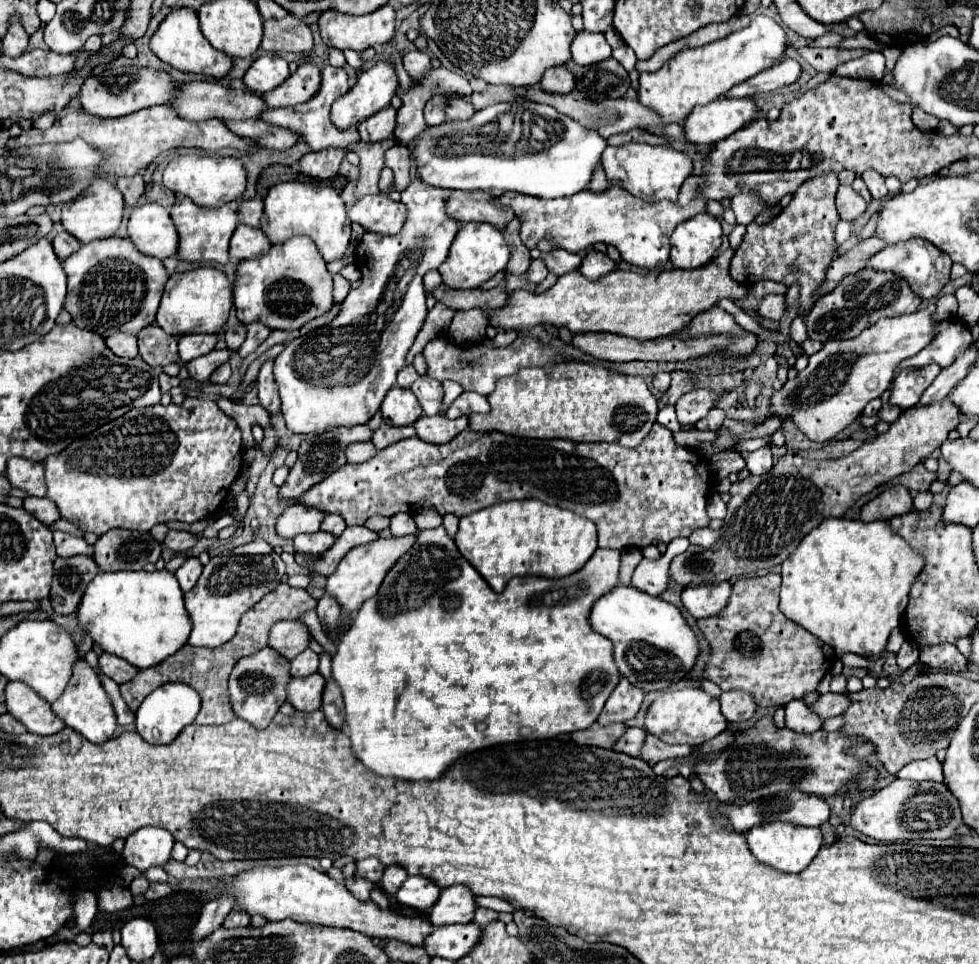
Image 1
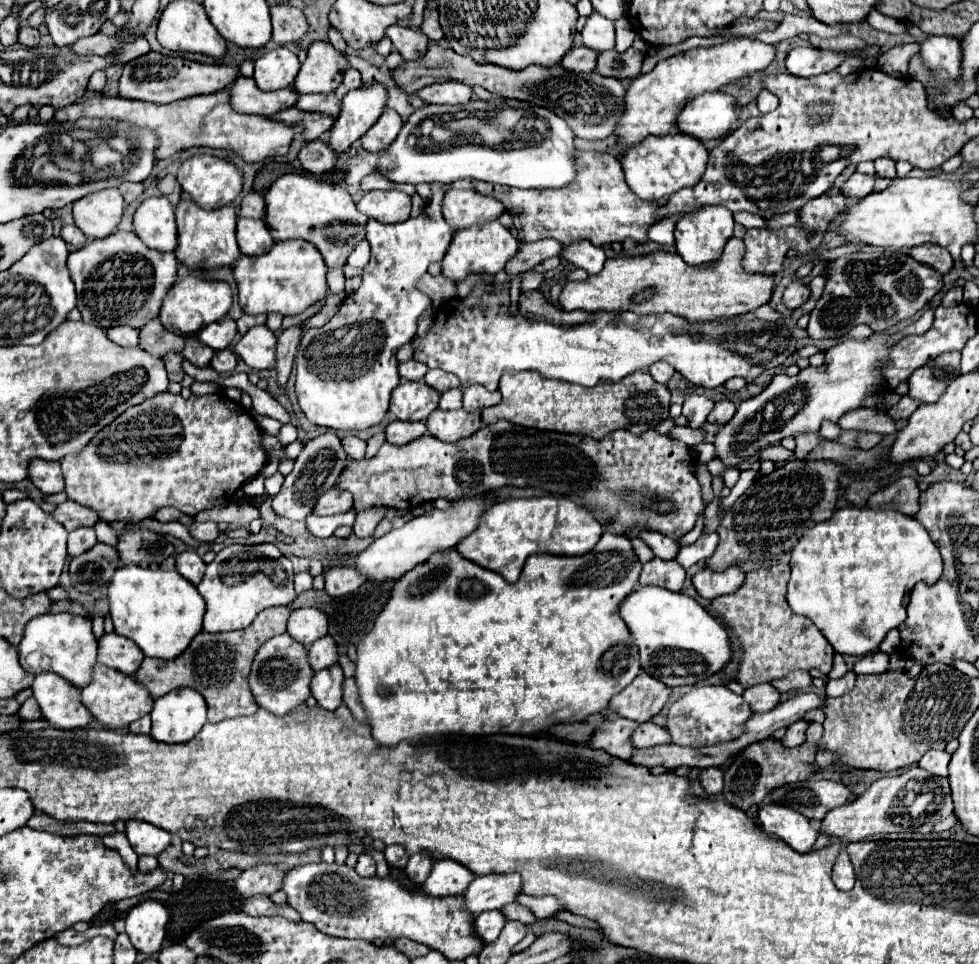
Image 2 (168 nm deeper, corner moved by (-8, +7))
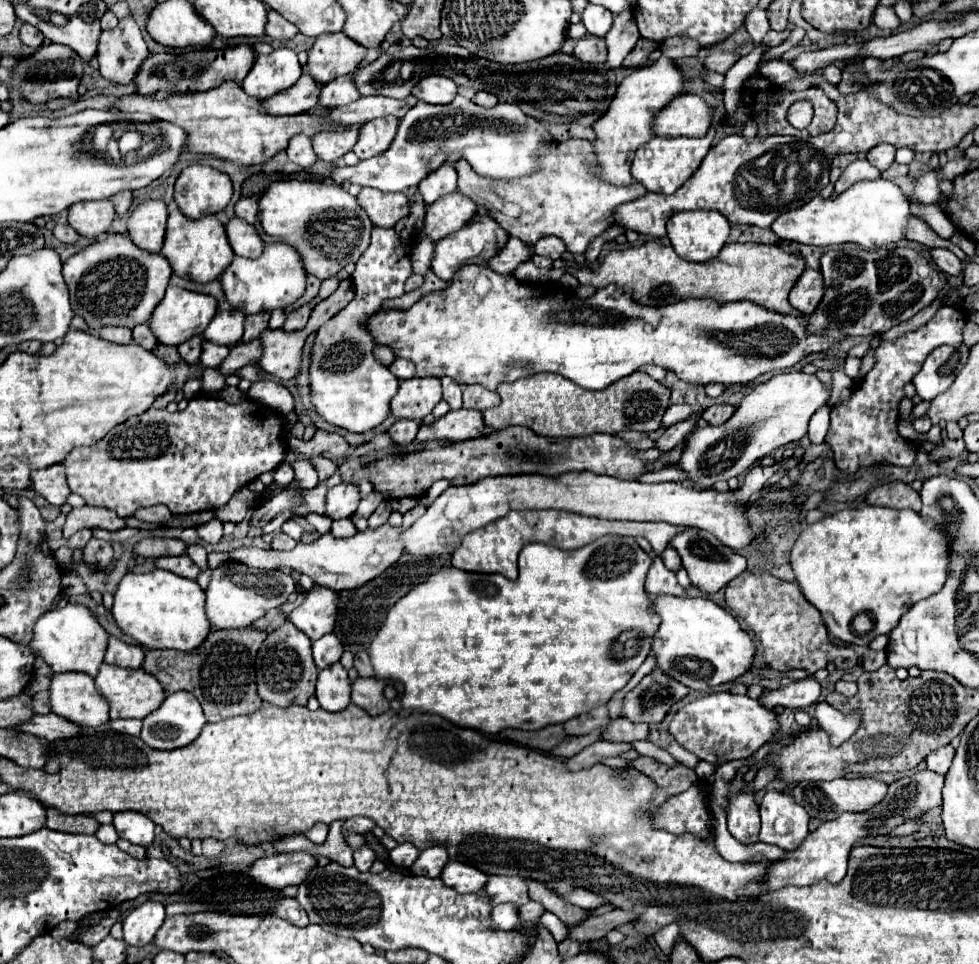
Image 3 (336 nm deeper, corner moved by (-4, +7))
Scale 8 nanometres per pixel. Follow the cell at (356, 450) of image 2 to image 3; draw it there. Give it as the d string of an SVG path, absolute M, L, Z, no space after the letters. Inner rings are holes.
M317 430L311 440L297 440L289 436L287 446L289 450L297 450L299 454L305 454L305 456L321 456L329 452L333 458L343 458L351 448L343 436L335 432L325 432L325 430Z

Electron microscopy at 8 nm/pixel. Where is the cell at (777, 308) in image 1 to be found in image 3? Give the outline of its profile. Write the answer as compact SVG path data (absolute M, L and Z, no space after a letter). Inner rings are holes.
M807 268L803 276L799 278L797 286L791 290L789 302L793 308L797 308L801 314L811 314L819 306L823 298L823 274L819 270Z

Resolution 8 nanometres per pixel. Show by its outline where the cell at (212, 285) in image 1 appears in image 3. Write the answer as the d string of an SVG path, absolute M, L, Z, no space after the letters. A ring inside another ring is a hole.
M169 286L165 292L165 298L159 302L159 306L155 308L155 312L149 320L149 328L159 344L179 346L185 340L189 340L191 336L201 336L215 314L217 314L217 300L213 296Z

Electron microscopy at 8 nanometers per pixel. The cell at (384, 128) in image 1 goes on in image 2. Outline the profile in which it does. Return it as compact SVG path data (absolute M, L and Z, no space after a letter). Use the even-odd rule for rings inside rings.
M387 108L381 114L381 118L367 130L367 134L361 136L361 146L365 150L371 150L371 152L385 150L397 138L397 134L401 132L401 128L403 128L401 116L395 110Z

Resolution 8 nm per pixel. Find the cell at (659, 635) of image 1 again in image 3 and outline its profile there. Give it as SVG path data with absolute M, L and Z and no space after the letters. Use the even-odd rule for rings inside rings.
M659 596L651 608L661 616L661 626L653 640L657 666L691 690L707 690L733 682L753 666L755 644L751 636L739 626L731 612L715 602L707 598Z

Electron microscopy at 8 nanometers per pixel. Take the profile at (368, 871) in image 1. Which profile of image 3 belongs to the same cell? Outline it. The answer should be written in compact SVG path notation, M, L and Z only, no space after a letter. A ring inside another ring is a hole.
M399 844L397 848L393 848L389 852L391 856L391 862L397 864L397 866L403 866L403 868L411 868L411 864L417 860L419 856L419 850L413 846L413 844Z

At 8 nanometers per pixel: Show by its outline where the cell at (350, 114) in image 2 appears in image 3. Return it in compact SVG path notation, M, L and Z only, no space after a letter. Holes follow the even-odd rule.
M349 126L345 130L335 130L335 132L321 132L313 136L313 150L317 158L325 162L335 162L343 154L347 154L355 142L357 142L357 132L359 126Z

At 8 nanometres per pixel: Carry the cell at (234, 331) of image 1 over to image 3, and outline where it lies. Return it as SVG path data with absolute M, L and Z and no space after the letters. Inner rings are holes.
M259 312L259 314L253 314L253 316L247 316L245 320L245 334L243 334L243 342L251 342L255 338L261 336L263 330L267 330L267 324L269 324L269 312Z

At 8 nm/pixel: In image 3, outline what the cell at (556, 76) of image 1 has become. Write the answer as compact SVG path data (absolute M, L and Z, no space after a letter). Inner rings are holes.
M585 36L585 38L577 40L573 56L579 58L579 60L585 60L585 62L605 62L607 60L605 38Z

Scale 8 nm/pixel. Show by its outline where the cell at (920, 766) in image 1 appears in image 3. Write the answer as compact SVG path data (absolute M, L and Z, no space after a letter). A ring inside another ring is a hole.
M951 744L943 746L943 748L937 748L933 750L929 756L927 756L927 768L937 772L937 774L947 774L951 762L953 762L953 756L955 756L955 748Z

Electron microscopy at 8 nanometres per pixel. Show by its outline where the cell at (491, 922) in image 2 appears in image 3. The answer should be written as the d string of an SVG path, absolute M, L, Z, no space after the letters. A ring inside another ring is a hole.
M499 904L493 908L493 928L499 930L513 930L515 924L519 922L519 914L517 914L517 906L515 904Z

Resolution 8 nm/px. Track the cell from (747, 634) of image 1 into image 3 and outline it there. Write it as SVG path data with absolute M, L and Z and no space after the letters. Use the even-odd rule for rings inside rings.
M769 572L757 576L743 574L729 582L725 600L727 608L745 620L745 624L759 636L765 660L775 670L787 672L803 668L809 672L809 676L813 676L817 670L825 668L827 662L835 664L840 670L848 670L859 662L858 655L851 647L836 646L829 641L819 610L815 610L813 604L807 602L801 590L791 582L785 582Z

